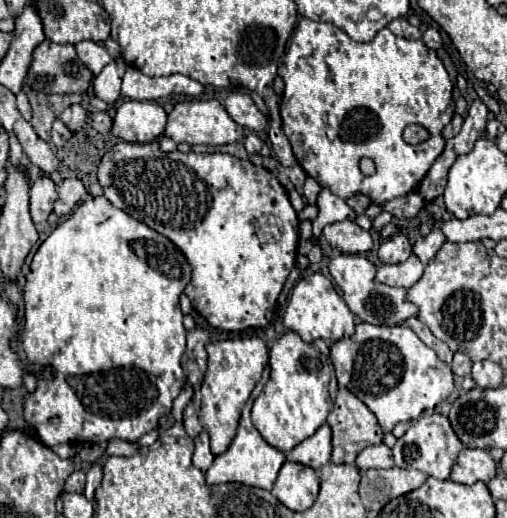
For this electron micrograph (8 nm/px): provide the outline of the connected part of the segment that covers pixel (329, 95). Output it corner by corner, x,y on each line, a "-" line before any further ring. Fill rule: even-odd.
300,19
290,47
278,63
278,75
286,85
280,103
282,127
298,163
314,181
342,199
362,193
370,197
374,205
384,205
386,201
404,197
418,189
418,183
422,183
428,169
444,151
446,141
442,129
454,117
454,85
436,51
426,47
424,41
396,37
392,31
382,29
372,41
356,43
332,23
-
410,123
422,125
430,137
420,145
404,143
402,131
-
362,157
370,157
376,163
374,175
362,175
358,167

